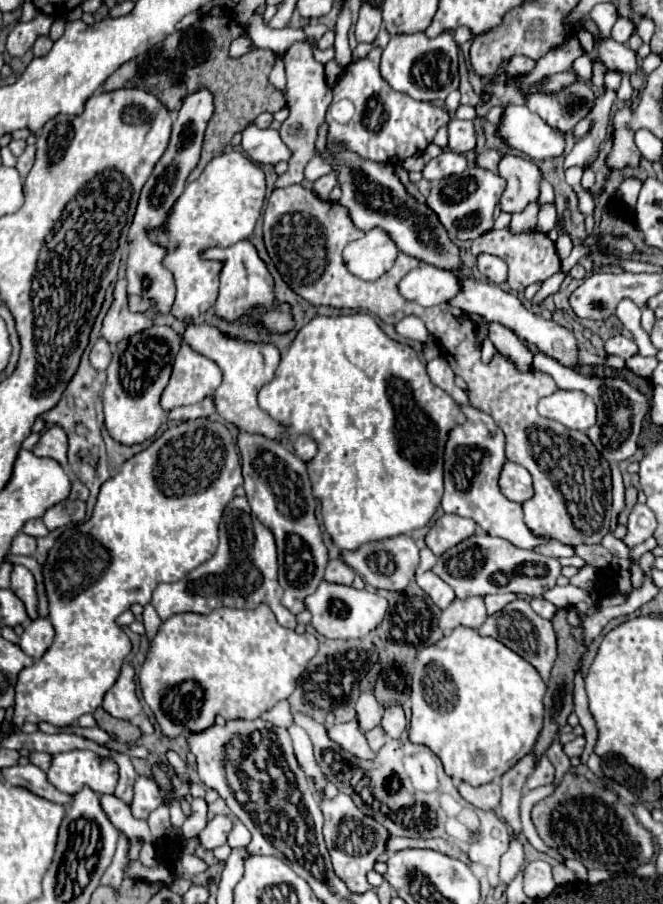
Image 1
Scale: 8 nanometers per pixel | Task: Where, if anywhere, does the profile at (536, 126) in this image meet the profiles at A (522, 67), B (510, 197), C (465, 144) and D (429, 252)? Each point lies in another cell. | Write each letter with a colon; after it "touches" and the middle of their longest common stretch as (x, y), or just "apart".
A: apart
B: touches (527, 157)
C: apart
D: apart

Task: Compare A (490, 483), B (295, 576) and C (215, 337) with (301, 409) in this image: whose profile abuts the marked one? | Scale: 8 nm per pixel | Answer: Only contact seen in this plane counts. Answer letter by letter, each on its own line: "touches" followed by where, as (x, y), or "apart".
A: touches (444, 449)
B: touches (310, 482)
C: touches (264, 409)

